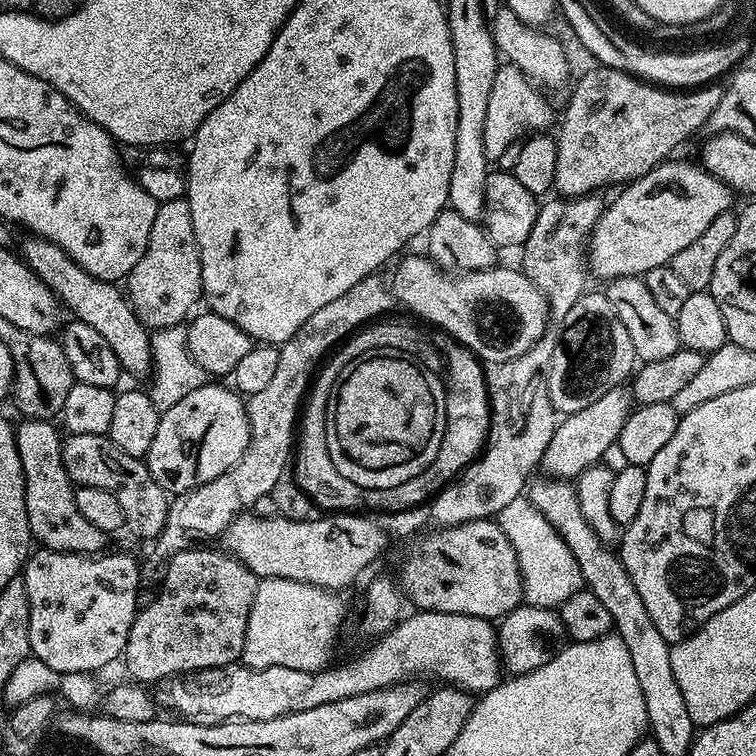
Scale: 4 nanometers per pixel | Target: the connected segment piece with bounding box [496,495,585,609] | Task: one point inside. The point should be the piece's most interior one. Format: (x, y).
(551, 575)

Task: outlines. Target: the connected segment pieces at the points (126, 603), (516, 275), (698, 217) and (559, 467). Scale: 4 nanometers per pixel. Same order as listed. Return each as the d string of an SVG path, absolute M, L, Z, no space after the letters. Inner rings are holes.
M37 547L24 561L22 579L30 598L30 650L35 659L46 662L52 672L87 672L96 674L99 668L112 664L124 655L130 626L136 621L140 565L137 557L124 552L81 554L55 552Z
M405 255L400 265L392 272L390 291L397 301L400 300L416 316L437 324L451 339L459 340L468 349L475 352L481 361L489 365L504 364L510 358L518 358L542 338L542 334L550 326L548 299L530 282L530 278L519 267L503 268L497 266L481 272L462 272L453 274L440 268L427 255Z
M669 158L664 161L664 163L659 164L654 170L650 170L642 178L631 181L623 189L624 192L616 201L609 203L603 214L598 218L598 222L592 228L592 234L588 238L586 245L586 264L596 276L601 276L604 282L609 280L616 280L620 276L638 276L643 277L644 273L654 270L655 268L663 268L665 266L671 265L674 254L678 254L678 250L684 249L686 246L690 246L690 242L694 242L694 238L698 238L702 233L705 232L706 226L710 226L710 222L714 222L714 218L718 218L718 214L729 211L733 207L732 199L734 199L734 193L731 188L723 184L718 178L712 176L707 170L699 163L693 162L691 164L688 160L676 160L677 158Z
M618 387L602 394L598 402L590 402L590 406L582 410L567 413L557 423L554 438L550 438L550 446L546 446L544 451L540 463L543 475L554 480L572 482L588 467L601 463L605 451L619 441L622 426L633 411L634 404L629 393L623 387Z

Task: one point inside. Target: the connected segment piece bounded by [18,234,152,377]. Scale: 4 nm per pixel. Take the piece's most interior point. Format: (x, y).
(97, 302)

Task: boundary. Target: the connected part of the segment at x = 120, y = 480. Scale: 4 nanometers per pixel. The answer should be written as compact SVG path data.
M68 434L63 437L62 462L66 466L66 474L76 486L98 486L98 490L110 490L118 498L118 506L122 506L122 514L127 531L141 536L147 542L152 542L166 526L168 507L170 503L169 493L154 482L147 463L141 457L126 454L122 446L118 446L107 434Z

